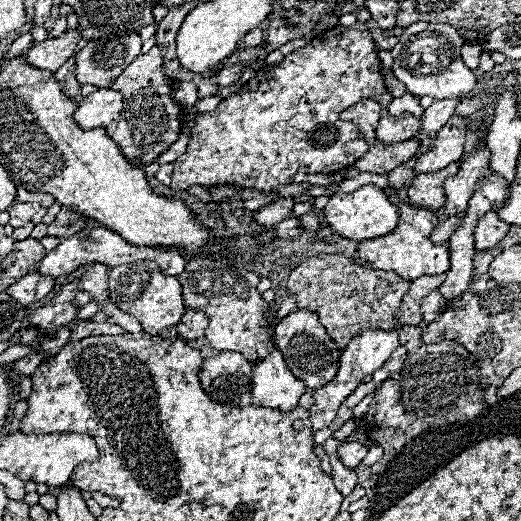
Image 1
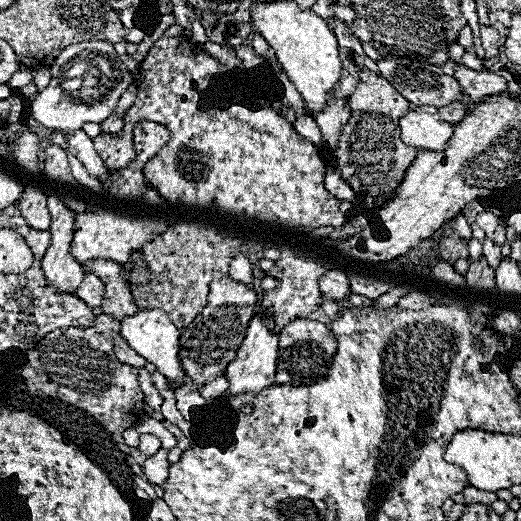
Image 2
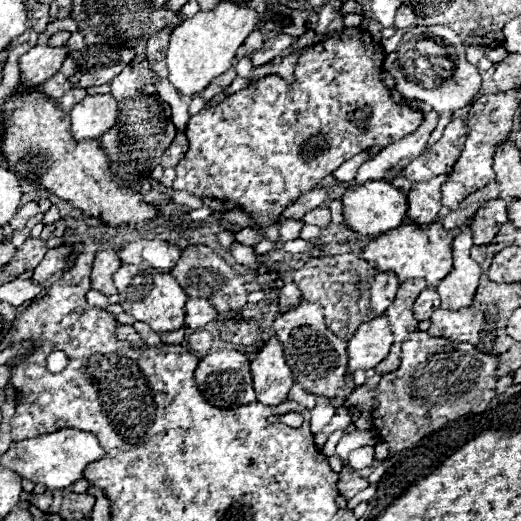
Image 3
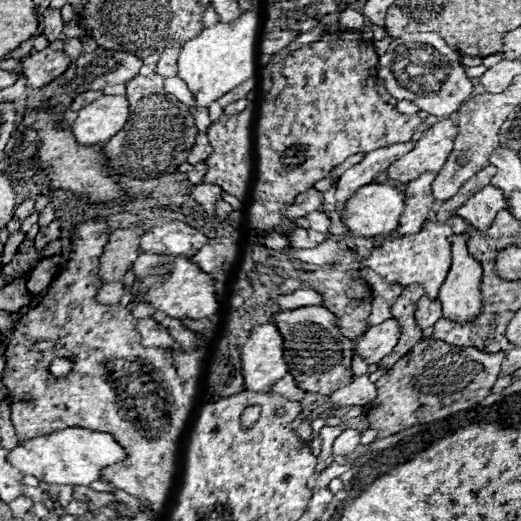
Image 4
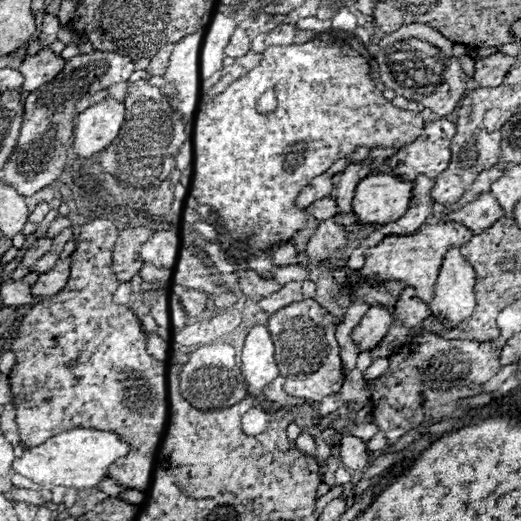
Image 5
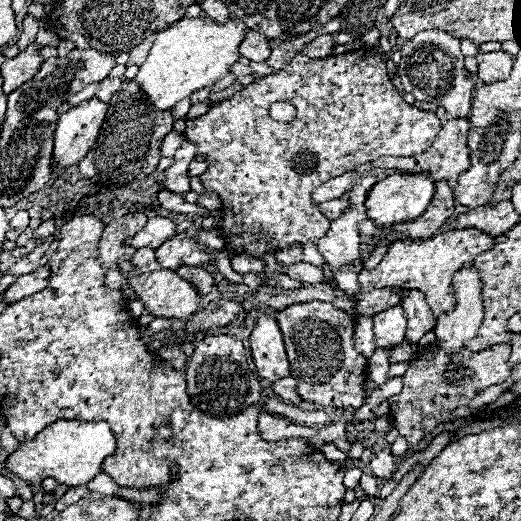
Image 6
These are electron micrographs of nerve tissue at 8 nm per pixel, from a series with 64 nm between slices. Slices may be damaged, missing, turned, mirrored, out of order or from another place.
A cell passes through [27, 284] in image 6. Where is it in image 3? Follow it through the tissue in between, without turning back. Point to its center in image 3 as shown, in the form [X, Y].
[56, 259]

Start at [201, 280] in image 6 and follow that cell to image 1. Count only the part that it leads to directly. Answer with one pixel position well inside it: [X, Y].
[194, 324]

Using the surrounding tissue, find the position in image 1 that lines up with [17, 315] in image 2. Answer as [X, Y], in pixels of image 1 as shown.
[498, 325]

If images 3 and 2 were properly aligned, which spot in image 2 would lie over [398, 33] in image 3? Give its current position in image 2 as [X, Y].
[121, 49]

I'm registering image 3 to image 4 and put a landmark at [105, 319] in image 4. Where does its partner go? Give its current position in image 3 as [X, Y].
[98, 320]

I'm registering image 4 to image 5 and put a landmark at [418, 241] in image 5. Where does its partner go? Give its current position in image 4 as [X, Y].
[423, 242]

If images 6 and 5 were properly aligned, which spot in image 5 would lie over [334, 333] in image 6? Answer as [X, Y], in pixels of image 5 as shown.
[322, 327]

